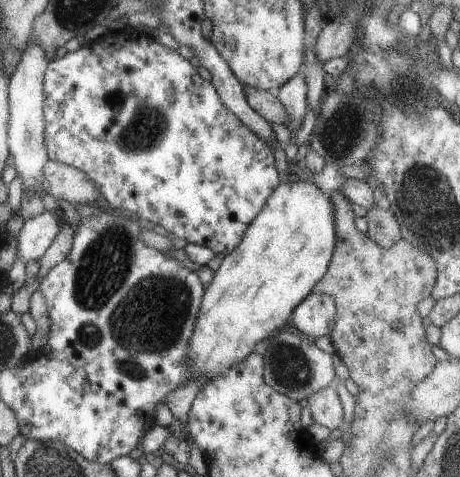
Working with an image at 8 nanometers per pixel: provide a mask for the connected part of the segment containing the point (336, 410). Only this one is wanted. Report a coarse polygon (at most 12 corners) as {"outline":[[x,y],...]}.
{"outline":[[327,386],[304,404],[314,423],[329,431],[341,425],[342,405]]}

